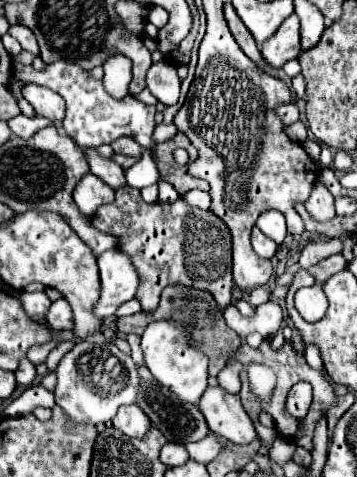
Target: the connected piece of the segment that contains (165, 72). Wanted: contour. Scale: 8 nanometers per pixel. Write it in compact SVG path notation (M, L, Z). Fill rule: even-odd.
M152 63L146 75L146 87L164 105L176 105L180 95L180 79L172 63Z

